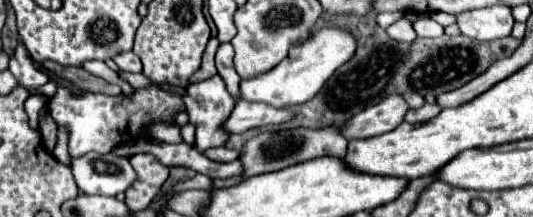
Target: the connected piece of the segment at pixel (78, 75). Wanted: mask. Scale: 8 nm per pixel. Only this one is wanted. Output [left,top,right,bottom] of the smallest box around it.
[44,61,122,95]

